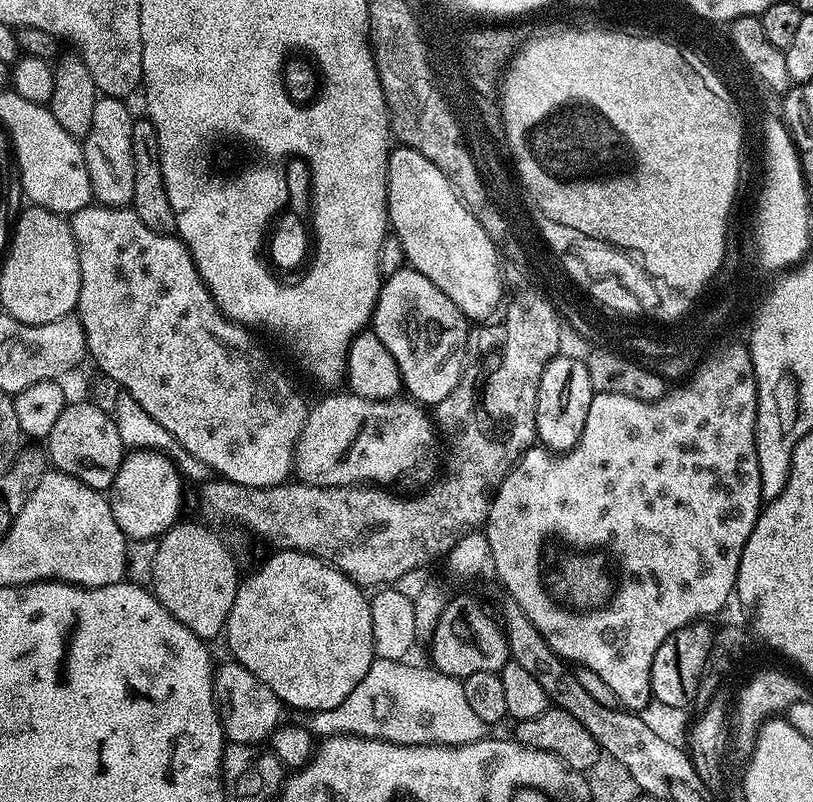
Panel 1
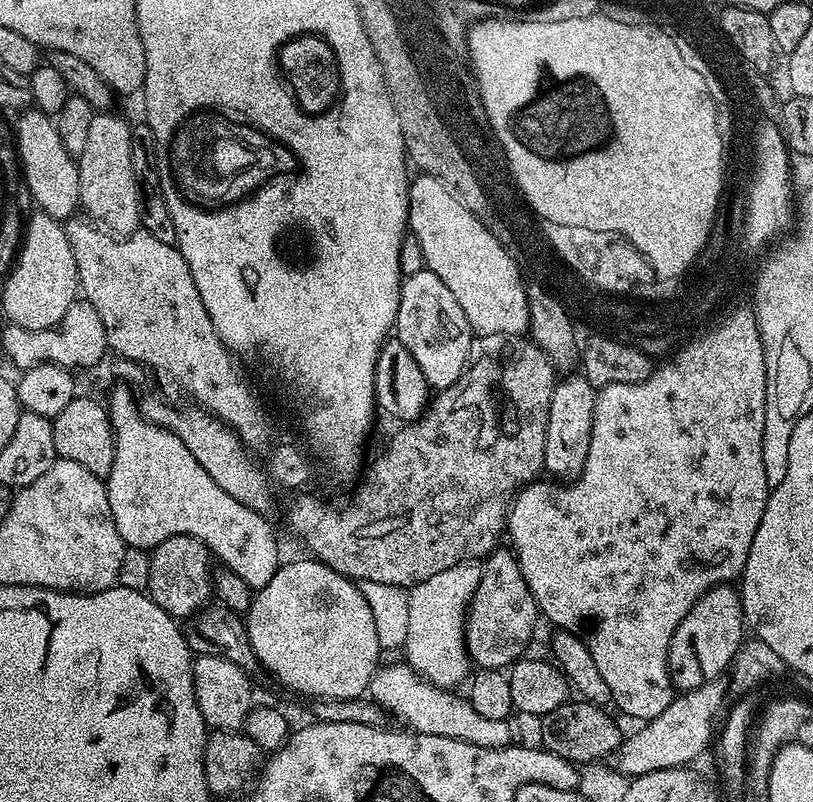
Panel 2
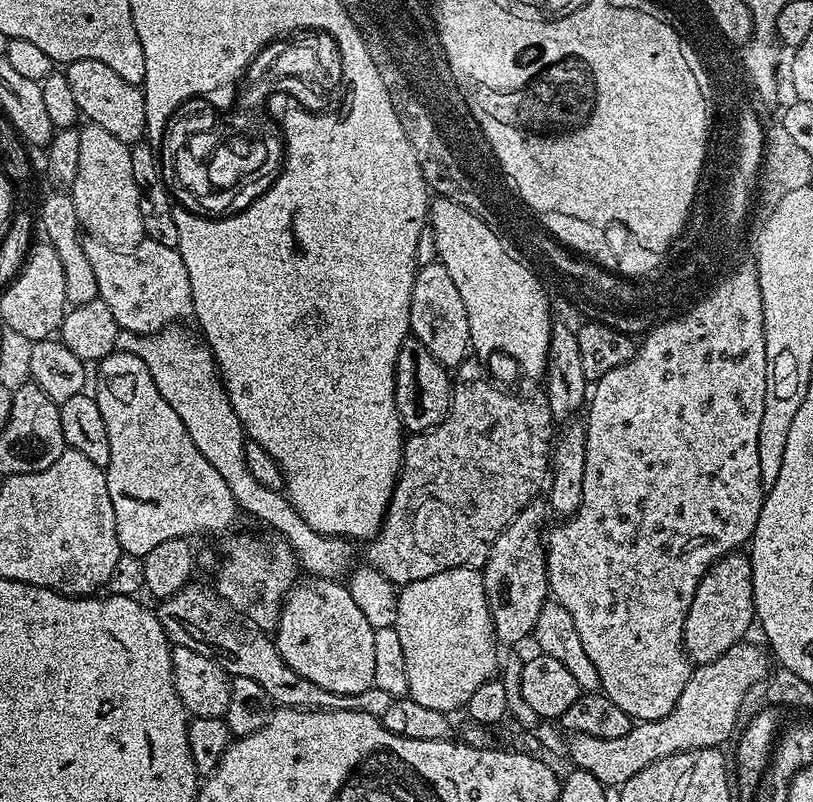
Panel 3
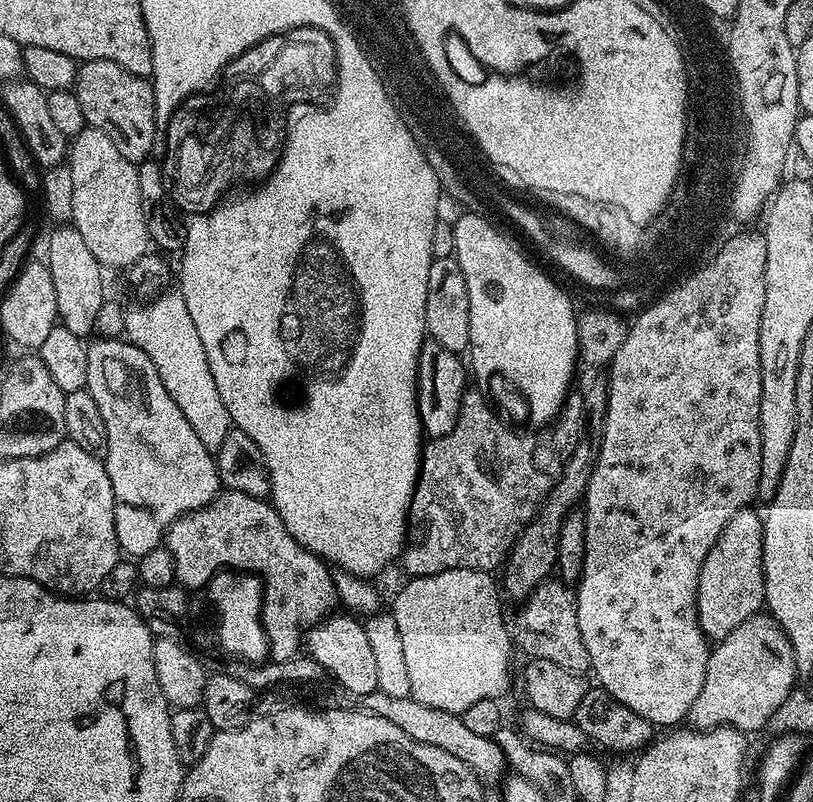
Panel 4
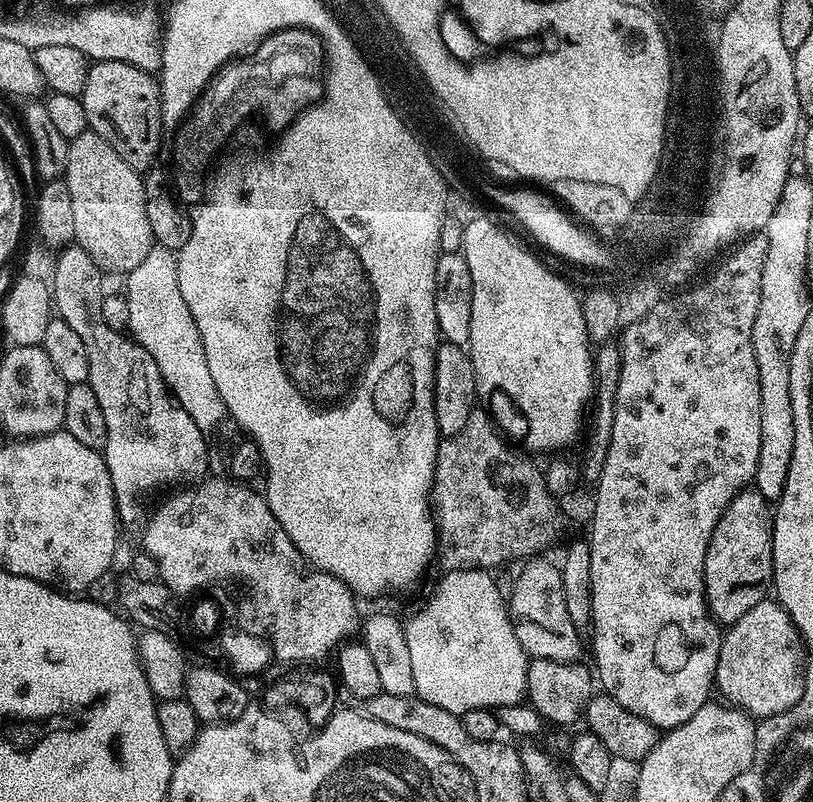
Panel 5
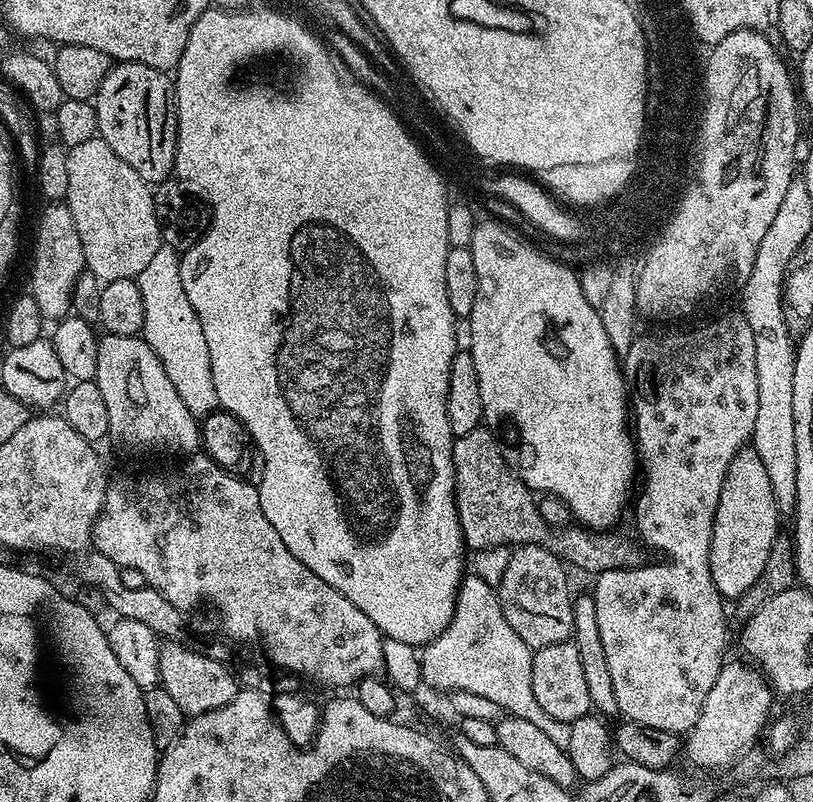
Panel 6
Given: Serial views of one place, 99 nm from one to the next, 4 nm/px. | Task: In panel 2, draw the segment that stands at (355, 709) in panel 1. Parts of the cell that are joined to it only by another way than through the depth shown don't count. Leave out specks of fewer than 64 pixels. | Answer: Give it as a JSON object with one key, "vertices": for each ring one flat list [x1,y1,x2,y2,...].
{"vertices":[[407,663,383,665,377,669,369,684,369,697,392,713,415,732,436,737,452,737,468,741,484,749,507,748,512,743,512,728,508,720,485,718,470,706,467,697,455,691,435,687,418,675]]}

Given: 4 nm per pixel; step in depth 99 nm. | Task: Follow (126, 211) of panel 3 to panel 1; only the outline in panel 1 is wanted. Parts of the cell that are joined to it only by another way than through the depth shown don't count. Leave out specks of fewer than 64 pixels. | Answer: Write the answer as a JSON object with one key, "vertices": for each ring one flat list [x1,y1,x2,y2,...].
{"vertices":[[101,95,94,106,94,122,82,137,86,170,90,174,93,197,103,207,123,208,131,205,134,194,134,154,132,153,132,125,134,116,128,113,123,99]]}

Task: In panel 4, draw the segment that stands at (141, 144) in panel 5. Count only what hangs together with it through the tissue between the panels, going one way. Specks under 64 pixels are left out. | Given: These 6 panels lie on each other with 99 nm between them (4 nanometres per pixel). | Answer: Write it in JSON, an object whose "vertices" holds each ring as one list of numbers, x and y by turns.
{"vertices":[[85,60,76,73,74,91,82,105,85,125,102,130,102,134,118,146,122,158,139,166,153,155,152,147,158,144,158,129,154,90,145,77,130,74,130,70,109,60]]}

